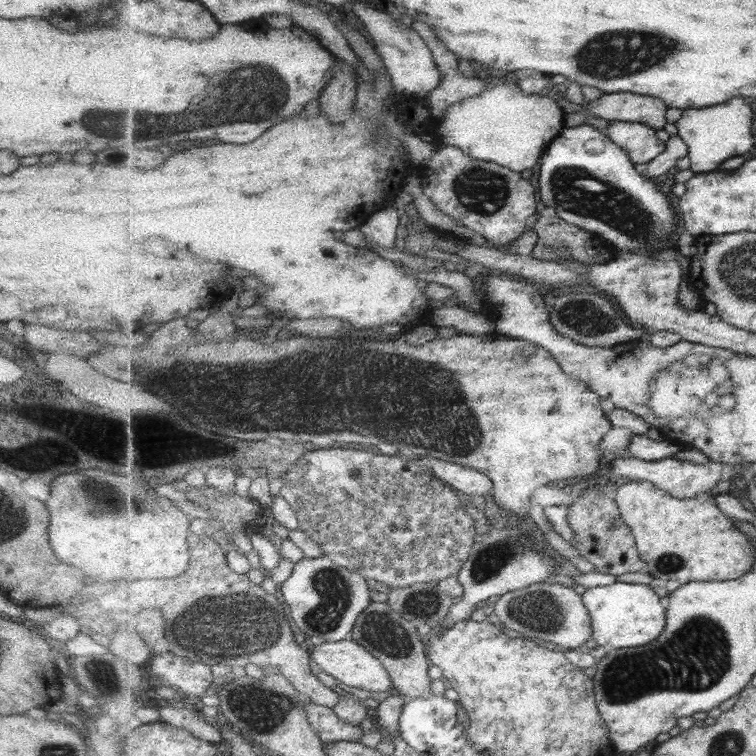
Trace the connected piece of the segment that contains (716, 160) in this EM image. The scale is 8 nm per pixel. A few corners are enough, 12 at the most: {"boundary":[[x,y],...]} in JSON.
{"boundary":[[745,98],[682,111],[690,170],[718,171],[755,146]]}

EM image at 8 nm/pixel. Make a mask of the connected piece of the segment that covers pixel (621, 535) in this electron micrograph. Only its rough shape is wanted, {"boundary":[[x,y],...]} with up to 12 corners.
{"boundary":[[574,499],[573,547],[596,572],[650,572],[618,504]]}

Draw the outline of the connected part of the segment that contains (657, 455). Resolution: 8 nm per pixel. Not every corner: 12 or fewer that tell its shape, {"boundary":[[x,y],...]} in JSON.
{"boundary":[[647,433],[631,435],[628,450],[647,462],[675,458],[685,452],[667,440],[655,442]]}

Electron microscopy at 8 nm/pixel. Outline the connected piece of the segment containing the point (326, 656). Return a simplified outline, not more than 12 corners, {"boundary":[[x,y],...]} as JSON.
{"boundary":[[348,637],[311,648],[312,660],[342,683],[393,692],[371,651]]}

